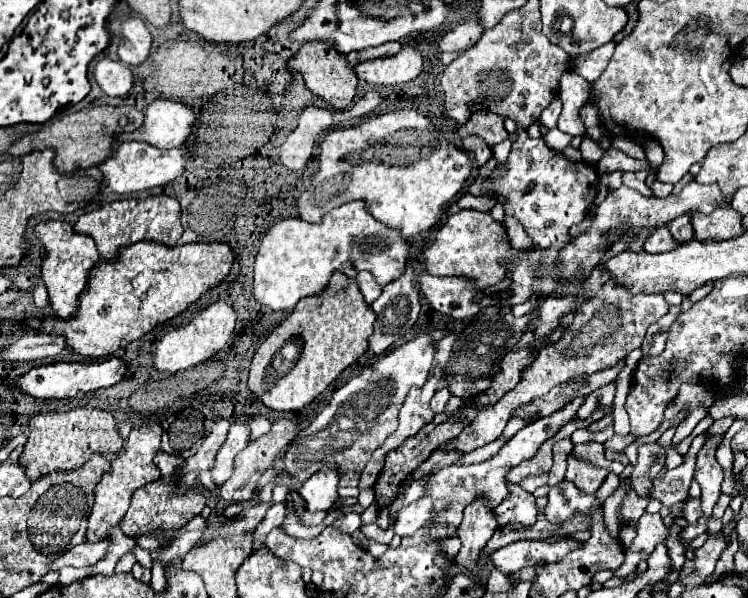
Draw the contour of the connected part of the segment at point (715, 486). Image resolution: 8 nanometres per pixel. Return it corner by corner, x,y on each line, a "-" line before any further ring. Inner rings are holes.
713,435
705,441
701,451
697,453
697,465
695,465
695,481
701,485
701,505
703,505
703,517
707,517
713,511
713,505
717,503
721,495
721,483
723,483
723,467
715,459
715,451
721,445
723,435

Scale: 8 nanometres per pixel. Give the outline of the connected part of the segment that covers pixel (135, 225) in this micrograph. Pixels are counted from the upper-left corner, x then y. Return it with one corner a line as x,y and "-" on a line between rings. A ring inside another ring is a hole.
155,195
145,199
123,199
123,201
109,203
97,211
81,215
79,221
75,223
75,231
93,237
101,259
113,261
119,257
119,247
133,245
137,241
149,239
165,245
177,245
183,233
181,209
179,209
179,201
167,195

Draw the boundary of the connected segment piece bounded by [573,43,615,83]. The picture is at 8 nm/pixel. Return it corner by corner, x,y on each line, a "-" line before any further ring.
607,43
607,45
599,47
599,49
595,49
595,51
587,53
587,55
575,57
573,71
577,75
581,75
583,79
587,79
589,83
595,81
605,71
605,67
607,67
607,63
609,63
609,59
613,55
613,49
615,49
615,43

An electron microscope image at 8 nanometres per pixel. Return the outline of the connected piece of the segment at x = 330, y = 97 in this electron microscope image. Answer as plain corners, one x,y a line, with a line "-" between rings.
315,41
315,43
305,43
299,53
289,61
289,69
291,71
297,71
303,75
305,79
305,85
315,93
319,95
323,101
327,101
329,105
333,105
335,109
347,109
357,93
357,73
355,73
355,63
339,53
333,43
321,43
321,41

